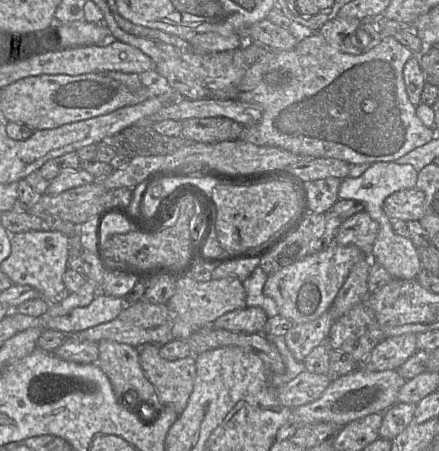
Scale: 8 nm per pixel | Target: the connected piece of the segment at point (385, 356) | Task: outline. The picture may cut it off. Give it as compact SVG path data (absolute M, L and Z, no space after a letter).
M414 333L386 337L360 367L370 371L397 370L417 351L416 341L417 334Z

